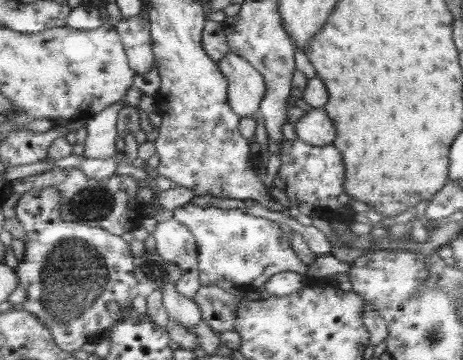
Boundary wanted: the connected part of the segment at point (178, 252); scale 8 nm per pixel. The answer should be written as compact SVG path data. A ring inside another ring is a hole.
M175 217L156 225L156 252L180 266L184 277L178 281L178 291L194 300L204 286L201 281L202 250L191 229Z

